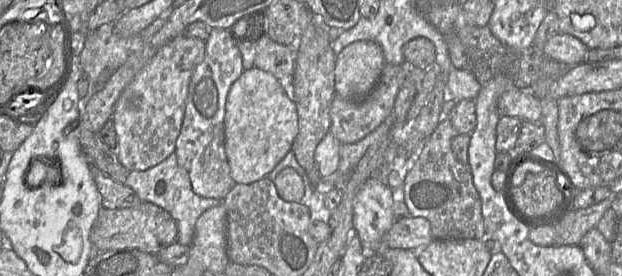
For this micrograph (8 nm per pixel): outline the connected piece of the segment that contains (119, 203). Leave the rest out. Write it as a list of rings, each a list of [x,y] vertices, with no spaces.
[[[90,163],[91,175],[101,196],[101,207],[106,209],[123,209],[138,205],[141,201],[134,191],[105,175]]]

